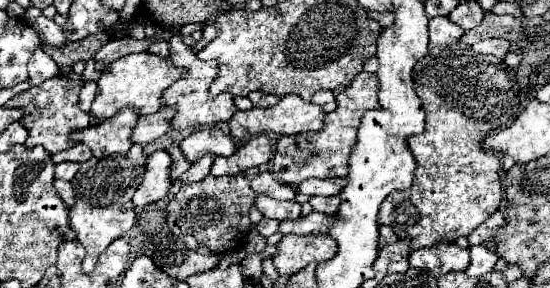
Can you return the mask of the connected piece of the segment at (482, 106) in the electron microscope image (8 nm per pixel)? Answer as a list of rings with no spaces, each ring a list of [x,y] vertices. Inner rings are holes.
[[[453,46],[453,48],[445,48],[441,50],[439,54],[427,54],[425,58],[421,58],[415,68],[413,68],[413,80],[415,80],[415,92],[421,96],[421,102],[423,102],[423,108],[427,112],[427,126],[425,126],[425,132],[423,134],[415,134],[415,136],[409,136],[409,150],[417,162],[417,168],[415,168],[415,178],[413,178],[413,184],[411,188],[407,190],[401,190],[401,192],[391,192],[385,202],[381,204],[381,212],[379,212],[379,224],[387,224],[393,228],[393,232],[399,236],[399,238],[411,238],[411,250],[419,250],[419,248],[425,248],[425,246],[433,246],[437,244],[439,240],[447,240],[447,242],[453,242],[455,238],[459,236],[467,236],[471,234],[481,222],[485,222],[499,206],[501,202],[501,180],[499,180],[499,170],[501,170],[501,162],[499,158],[495,156],[495,152],[491,150],[485,150],[483,148],[483,140],[493,132],[493,130],[499,130],[503,128],[503,124],[511,124],[521,108],[523,108],[523,102],[529,98],[531,94],[531,70],[527,70],[527,62],[525,66],[521,64],[517,68],[517,76],[515,76],[515,70],[509,68],[503,60],[499,58],[493,58],[493,56],[475,56],[473,50],[463,50]]]

